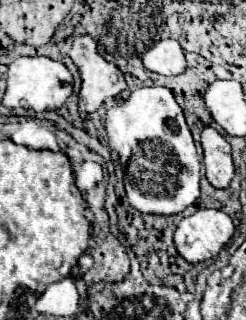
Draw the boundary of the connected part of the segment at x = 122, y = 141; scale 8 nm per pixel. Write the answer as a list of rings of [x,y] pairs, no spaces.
[[[141,87],[135,89],[123,105],[107,109],[105,129],[109,135],[109,147],[119,153],[119,161],[125,163],[125,191],[129,203],[141,213],[173,215],[185,211],[199,197],[199,169],[201,161],[195,149],[193,135],[185,123],[183,111],[177,105],[173,93],[167,87]]]

